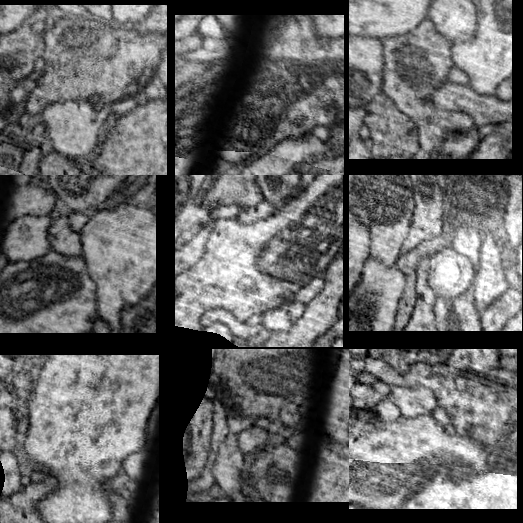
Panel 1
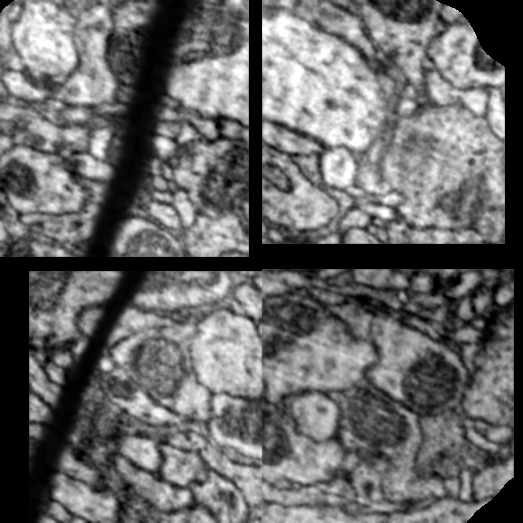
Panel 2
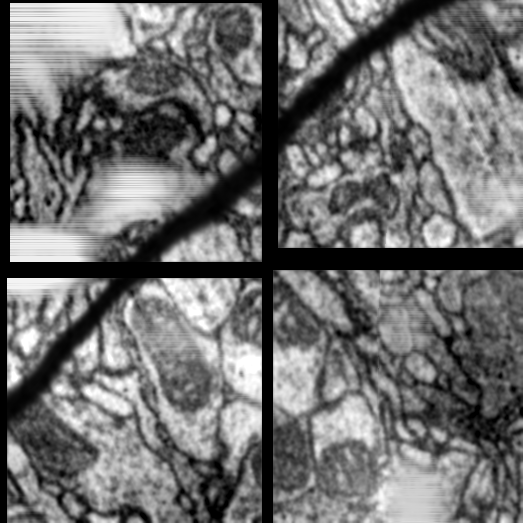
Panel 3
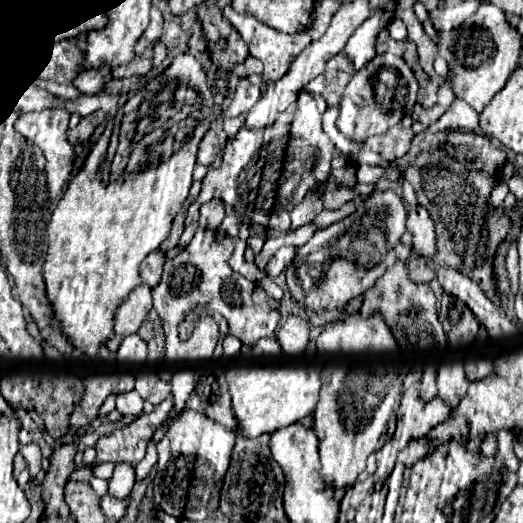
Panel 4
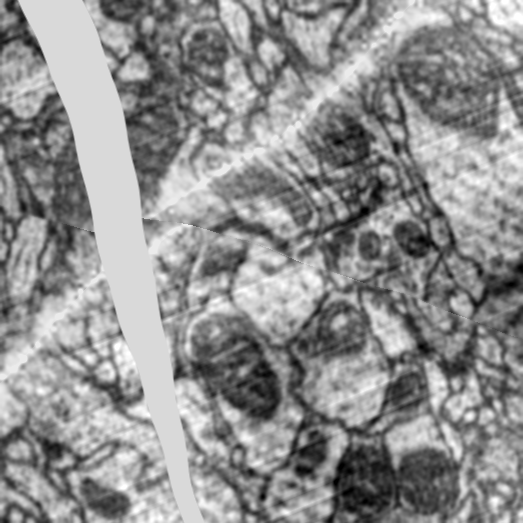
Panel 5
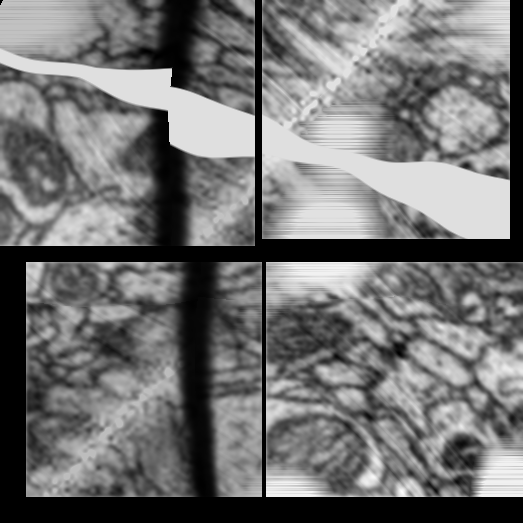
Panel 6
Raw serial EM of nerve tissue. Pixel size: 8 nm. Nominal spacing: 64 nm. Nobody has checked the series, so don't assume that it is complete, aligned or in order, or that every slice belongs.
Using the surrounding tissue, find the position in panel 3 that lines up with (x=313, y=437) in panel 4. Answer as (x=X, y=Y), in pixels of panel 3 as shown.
(x=224, y=413)

